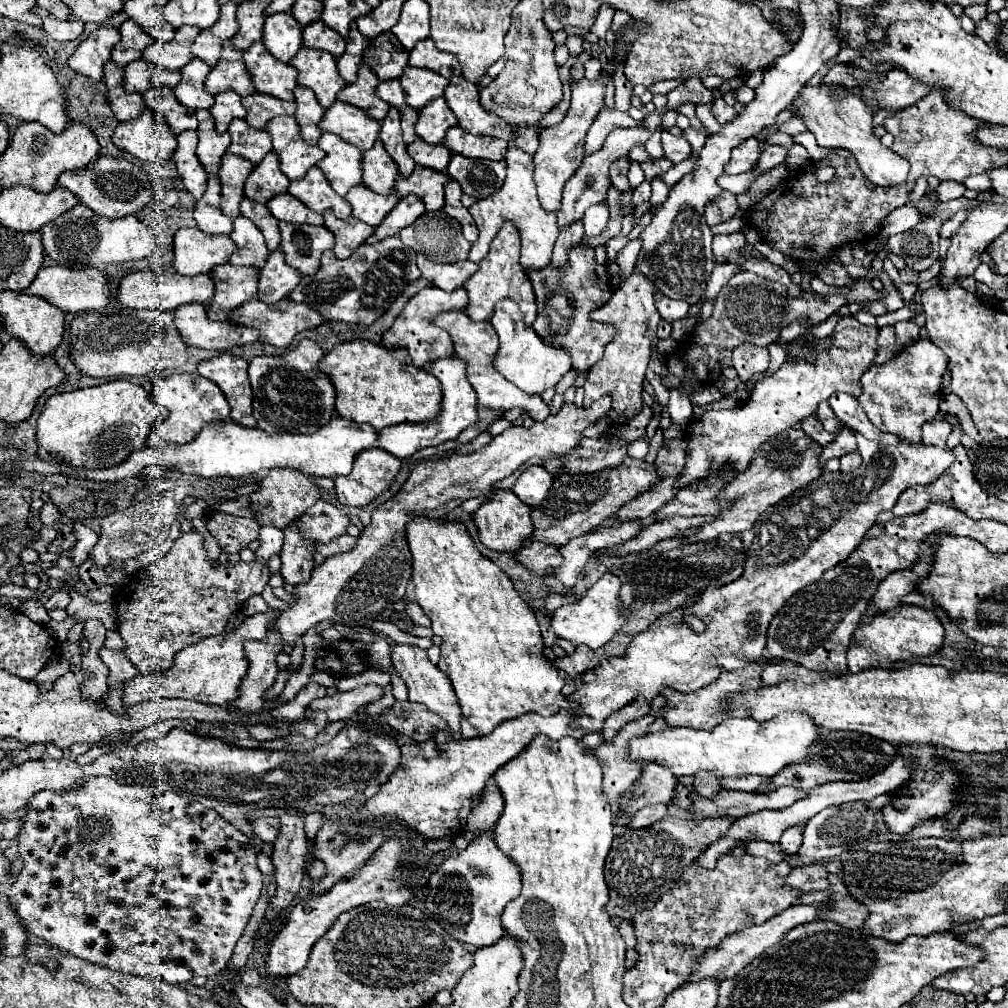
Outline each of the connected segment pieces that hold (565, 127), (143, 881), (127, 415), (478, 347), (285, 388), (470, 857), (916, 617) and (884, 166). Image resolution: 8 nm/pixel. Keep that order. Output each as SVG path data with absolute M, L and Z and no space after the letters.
M632 19L630 25L626 29L622 29L622 33L618 35L618 39L614 43L614 57L608 59L606 69L600 73L600 77L594 79L594 81L588 81L588 79L576 81L572 85L572 103L570 103L570 109L568 109L566 117L558 125L546 127L540 133L540 147L534 155L534 165L536 165L534 181L536 181L536 187L538 187L538 199L544 207L544 211L558 211L560 199L562 199L562 187L564 187L566 179L570 179L570 175L574 175L574 171L578 169L578 163L582 163L586 133L588 133L590 125L594 123L598 111L604 107L606 83L614 75L614 71L626 63L626 55L628 55L632 43L638 41L644 35L646 27L648 27L646 23Z
M90 777L86 783L82 783L82 787L78 787L78 791L66 791L66 795L50 795L50 791L42 791L42 795L34 795L34 799L30 799L30 813L24 817L24 827L16 839L20 841L20 857L26 867L20 871L18 881L14 883L14 895L10 901L22 913L32 935L88 963L128 975L152 979L158 977L168 983L186 983L196 975L210 977L226 969L264 887L262 873L256 865L256 849L244 833L222 819L214 809L192 803L174 791L162 793L152 785L120 785L110 777Z
M114 379L96 387L52 395L38 417L36 441L42 451L58 453L76 467L112 467L122 463L130 451L144 447L152 425L166 415L166 409L158 407L144 387Z
M450 311L450 313L442 313L438 317L434 317L434 325L446 329L454 341L454 353L458 357L462 357L468 363L468 381L472 383L476 395L478 395L478 405L482 407L490 407L490 409L514 409L520 407L524 409L532 419L546 419L550 417L550 403L546 403L540 395L528 395L524 391L520 391L518 387L514 387L514 383L510 383L506 377L502 377L496 367L494 367L494 357L498 353L498 335L494 331L494 327L488 321L482 323L474 323L464 311Z
M302 339L286 355L260 355L250 361L248 375L254 391L254 417L266 433L304 433L310 435L334 415L336 389L330 377L318 377L318 363L324 357L320 345L312 339Z
M482 831L466 849L452 851L438 871L430 875L426 909L460 943L486 947L504 935L500 915L504 907L520 895L520 879L518 863L496 847L492 831Z
M902 605L886 615L874 619L874 623L866 623L866 627L858 627L852 635L852 643L848 649L848 669L864 671L868 667L884 667L894 661L906 661L910 657L926 657L940 651L944 639L944 627L936 619L932 609Z
M824 85L804 87L796 99L796 105L800 117L806 121L808 131L816 135L820 147L842 148L850 151L858 161L866 179L872 181L874 185L894 187L906 183L910 163L880 143L880 139L874 135L872 113L858 95L846 95L846 91L838 87L824 87Z

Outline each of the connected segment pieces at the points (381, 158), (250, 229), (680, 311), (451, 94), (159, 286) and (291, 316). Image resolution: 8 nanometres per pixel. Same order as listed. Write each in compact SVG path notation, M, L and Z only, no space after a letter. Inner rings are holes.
M380 139L374 143L372 149L362 153L362 167L364 167L364 177L362 177L364 185L382 195L394 193L394 181L400 173L398 167L394 165L394 159L386 155L386 149L382 147Z
M244 215L236 217L230 237L238 245L238 249L230 257L232 265L252 265L260 269L266 263L270 251L262 239L262 231L258 231L258 227L250 219L244 219Z
M658 293L658 299L656 299L656 307L662 315L662 319L666 321L676 321L676 319L684 319L688 315L688 309L690 305L686 301L674 301L662 293Z
M454 77L444 91L448 105L458 117L458 125L472 135L490 135L512 143L518 139L516 127L498 119L492 111L486 111L480 103L480 89L476 83L470 83L464 77Z
M136 271L126 275L120 281L120 291L118 291L118 301L130 309L158 309L158 311L174 311L180 305L188 303L208 303L208 299L214 297L216 285L214 277L210 273L194 275L194 277L184 277L176 271Z
M286 297L286 299L282 299L282 301L274 303L274 305L268 305L268 303L260 301L260 299L246 301L246 303L242 303L240 307L236 307L236 309L228 315L228 319L232 319L234 323L240 323L240 325L248 325L248 327L260 329L262 341L266 341L266 343L270 343L270 345L274 345L274 347L280 347L280 349L288 347L300 331L304 331L304 329L314 329L314 327L318 327L318 325L324 323L324 319L322 319L322 315L318 315L318 311L314 311L314 309L308 307L306 303L296 303L296 301L292 301L290 297Z

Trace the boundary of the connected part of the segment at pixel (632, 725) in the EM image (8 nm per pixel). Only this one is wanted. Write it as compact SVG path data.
M660 709L656 715L646 715L646 717L640 717L636 721L630 721L616 735L614 741L604 743L598 749L594 749L594 753L600 759L602 773L604 773L604 795L606 795L606 801L614 803L614 799L618 799L618 795L628 791L640 779L646 761L630 759L628 741L634 739L634 737L646 735L648 733L648 725L654 719L662 717L662 711L664 709Z

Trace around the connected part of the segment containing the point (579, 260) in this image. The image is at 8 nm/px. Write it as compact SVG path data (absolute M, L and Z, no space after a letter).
M578 243L570 249L564 267L548 265L544 269L528 271L538 301L538 317L532 327L538 331L538 335L546 337L546 343L566 347L572 355L572 367L578 373L586 373L594 363L598 363L598 359L602 359L604 347L610 343L616 331L616 327L610 323L590 319L590 313L608 303L614 295L610 279L598 279L596 265L594 249L586 243Z

